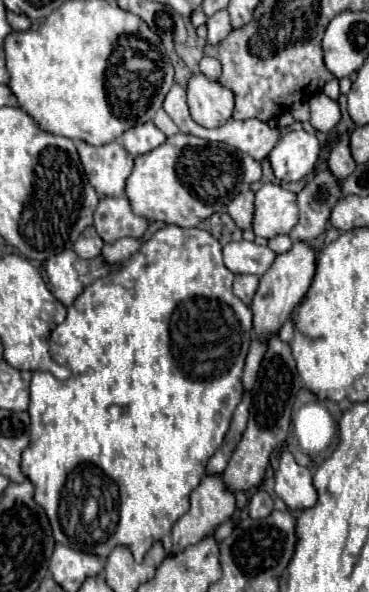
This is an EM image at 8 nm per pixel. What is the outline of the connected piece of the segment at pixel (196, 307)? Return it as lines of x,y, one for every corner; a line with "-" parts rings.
166,225
162,229
158,229
152,239
148,243
144,243
128,261
122,263
122,269
118,273
110,273
102,279
96,279
92,285
88,285
88,289
84,289
84,293
68,307
68,317
64,323
60,323
52,333
50,333
50,355
52,359
58,363
58,365
66,365
70,367
72,375
68,381
58,381
52,373
42,373
42,371
34,371
32,373
32,381
30,381
30,407
28,407
28,413
30,413
30,421
32,421
32,443
30,447
22,453
22,473
34,483
36,487
36,495
34,495
34,501
46,511
48,519
50,519
50,527
52,527
52,533
54,533
54,539
66,547
72,547
76,551
82,551
82,553
90,553
90,555
96,555
100,557
102,561
112,553
114,547
122,545
122,547
128,547
134,555
134,559
140,563
146,555
146,551
156,543
160,541
164,535
168,535
172,531
172,525
190,509
190,493
192,489
196,487
196,483
200,481
200,477
204,475
206,471
206,463
208,459
212,457
212,453
220,447
226,431
228,431
228,425
230,425
230,419
232,419
232,413
236,409
236,405
240,403
240,397
242,397
242,381
240,381
240,373
244,369
244,357
248,353
248,341
252,339
252,311
250,307
246,307
234,293
232,293
232,281
234,281
234,273
226,269
226,265
222,263
222,245
204,229
198,229
198,227
192,227
192,229
184,229
184,227
178,227
178,225

